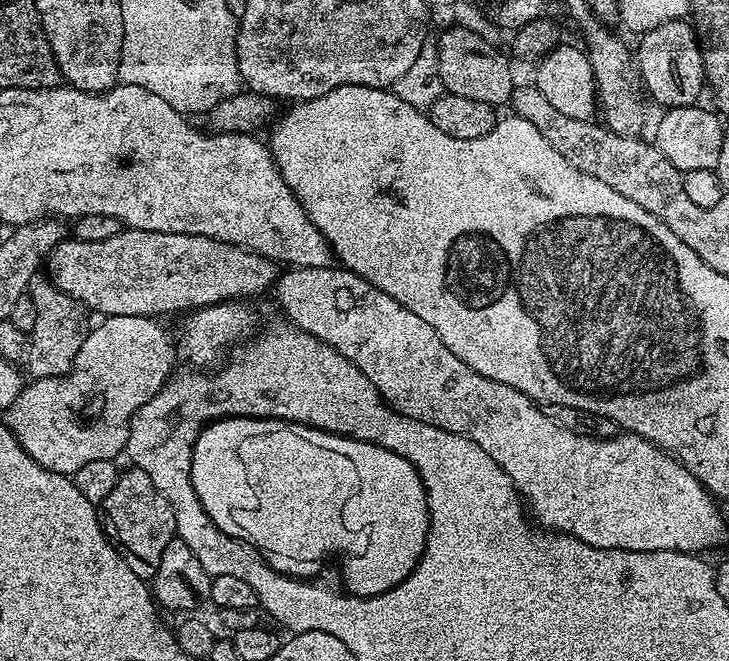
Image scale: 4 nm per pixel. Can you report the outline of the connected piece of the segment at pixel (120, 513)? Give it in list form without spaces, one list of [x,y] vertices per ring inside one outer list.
[[[128,466],[121,471],[114,490],[110,490],[104,499],[102,523],[108,541],[116,547],[130,570],[134,570],[141,580],[151,581],[158,570],[158,562],[162,562],[162,550],[166,550],[176,536],[176,523],[170,502],[162,498],[158,486],[150,482],[150,474],[146,474],[146,470]]]

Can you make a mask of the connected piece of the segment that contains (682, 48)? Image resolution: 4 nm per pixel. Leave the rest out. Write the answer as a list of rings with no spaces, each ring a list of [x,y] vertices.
[[[687,19],[662,22],[662,26],[654,26],[654,30],[643,33],[639,40],[640,45],[634,48],[634,61],[647,95],[651,99],[653,96],[664,110],[696,104],[706,83],[701,43],[693,25]]]

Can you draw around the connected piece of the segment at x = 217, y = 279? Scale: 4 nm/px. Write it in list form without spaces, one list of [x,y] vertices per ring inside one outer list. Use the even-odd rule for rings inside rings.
[[[124,228],[103,242],[61,241],[50,255],[51,279],[85,309],[106,316],[165,318],[170,312],[209,308],[226,300],[256,296],[273,287],[278,265],[249,248],[198,234],[166,234]]]

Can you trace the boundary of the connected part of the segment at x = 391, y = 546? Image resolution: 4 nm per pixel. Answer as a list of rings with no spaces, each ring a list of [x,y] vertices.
[[[230,416],[211,421],[208,427],[200,431],[200,437],[196,439],[192,451],[190,474],[194,494],[198,494],[198,502],[202,502],[208,517],[226,534],[259,548],[265,562],[274,571],[283,572],[285,576],[319,577],[316,575],[323,570],[324,563],[341,552],[343,587],[353,596],[377,596],[389,592],[391,588],[397,588],[416,569],[424,547],[428,544],[428,489],[424,487],[418,470],[409,460],[402,458],[402,454],[394,454],[394,450],[386,450],[365,440],[353,440],[350,436],[339,436],[337,432],[323,432],[320,428],[307,428],[304,424],[290,424],[286,420],[254,420],[251,416]]]

